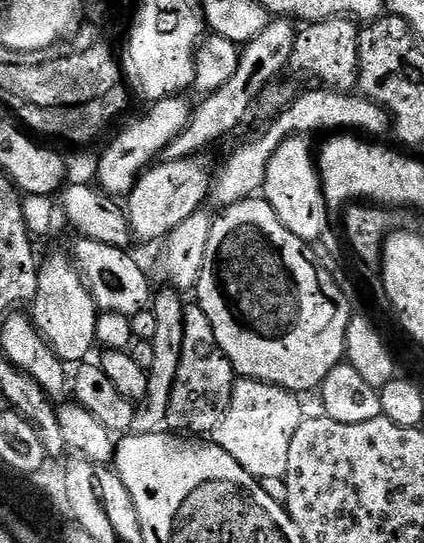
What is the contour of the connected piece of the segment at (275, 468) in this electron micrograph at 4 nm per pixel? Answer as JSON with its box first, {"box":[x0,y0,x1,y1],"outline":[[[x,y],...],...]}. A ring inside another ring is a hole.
{"box":[213,377,305,479],"outline":[[[239,377],[231,392],[231,402],[223,422],[213,434],[215,444],[221,446],[245,471],[257,479],[263,477],[286,478],[289,467],[289,443],[297,435],[297,427],[305,419],[303,405],[298,396],[270,385],[267,381],[254,381],[251,377]]]}

